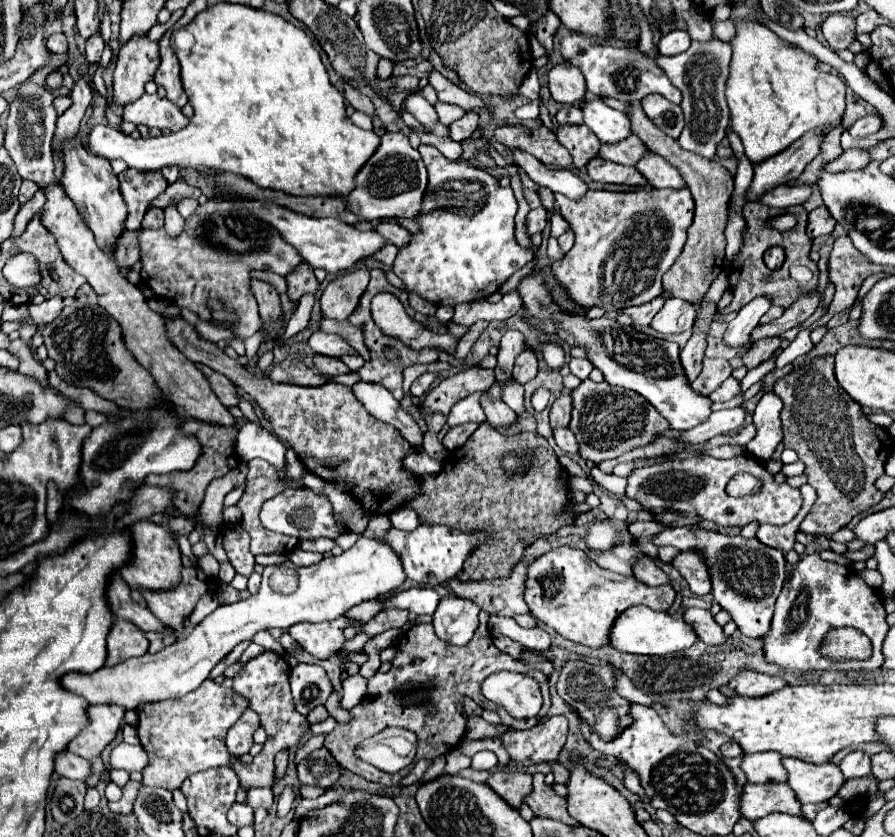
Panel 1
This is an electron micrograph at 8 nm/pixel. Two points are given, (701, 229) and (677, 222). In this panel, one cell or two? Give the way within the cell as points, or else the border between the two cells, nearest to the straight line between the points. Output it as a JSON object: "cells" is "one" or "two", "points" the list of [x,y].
{"cells":"two","points":[[663,296],[663,275],[678,259],[686,243],[687,231],[692,225],[693,215],[695,214],[695,202],[692,193],[688,187],[685,187]]}

